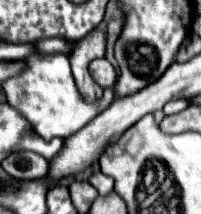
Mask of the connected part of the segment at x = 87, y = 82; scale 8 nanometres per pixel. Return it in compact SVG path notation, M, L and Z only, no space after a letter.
M103 28L91 30L85 38L75 42L73 46L69 60L71 60L75 82L79 84L79 92L83 92L83 96L103 96L103 88L95 84L89 72L89 64L95 58L103 58L105 48L107 48L107 32Z

